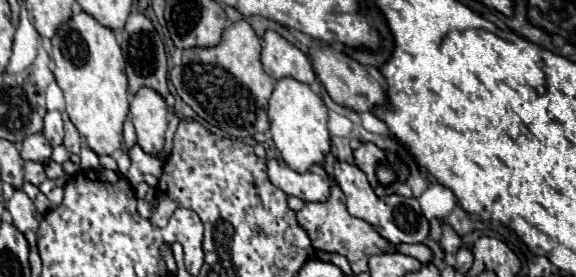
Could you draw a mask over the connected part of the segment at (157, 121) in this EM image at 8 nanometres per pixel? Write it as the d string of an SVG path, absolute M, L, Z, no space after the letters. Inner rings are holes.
M140 87L130 101L130 117L136 127L138 145L148 155L160 153L168 127L168 107L162 95L150 87Z

